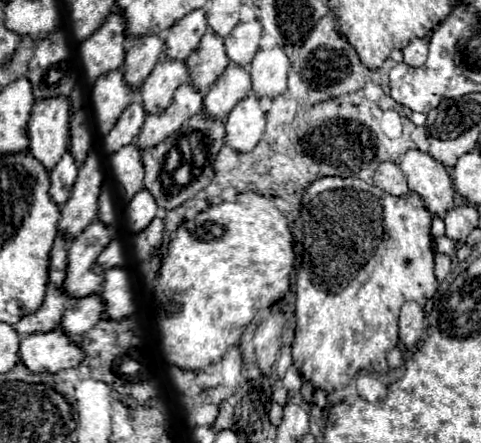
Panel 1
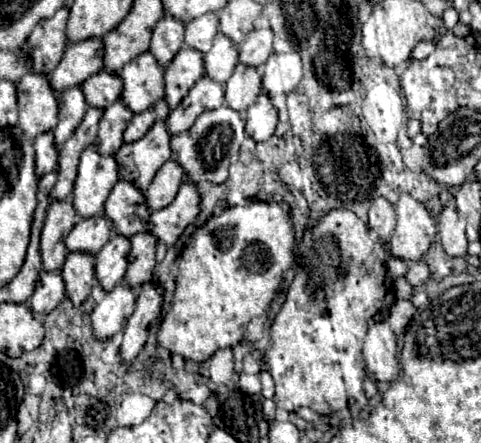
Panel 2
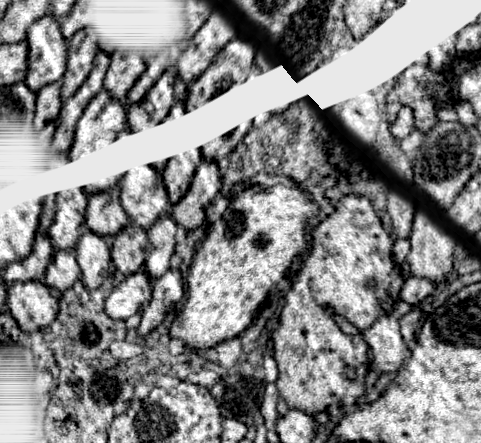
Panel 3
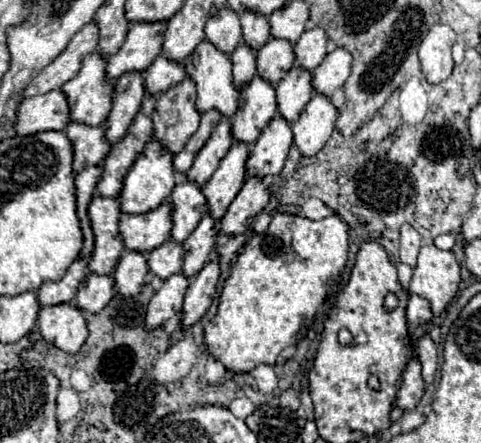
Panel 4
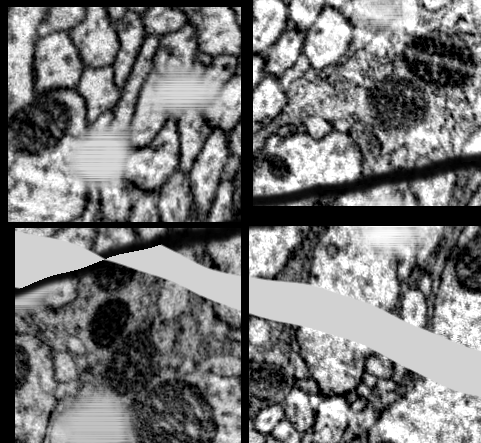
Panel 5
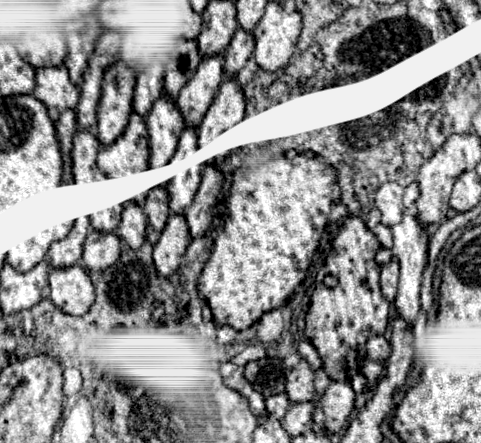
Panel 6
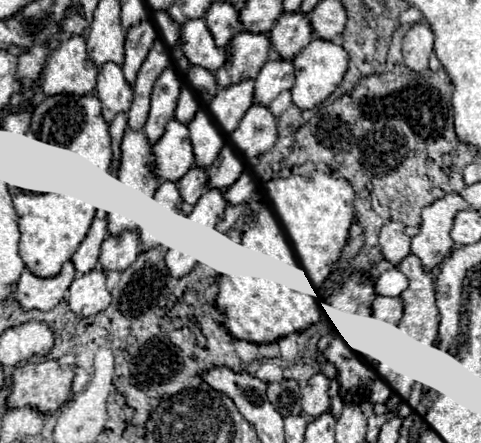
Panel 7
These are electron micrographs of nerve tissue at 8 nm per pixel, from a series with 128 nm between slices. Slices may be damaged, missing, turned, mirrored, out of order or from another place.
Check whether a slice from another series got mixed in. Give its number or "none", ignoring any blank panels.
none

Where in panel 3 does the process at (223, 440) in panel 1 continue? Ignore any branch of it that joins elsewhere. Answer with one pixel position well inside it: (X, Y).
(234, 433)

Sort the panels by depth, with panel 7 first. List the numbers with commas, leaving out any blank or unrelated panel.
7, 6, 5, 4, 3, 2, 1

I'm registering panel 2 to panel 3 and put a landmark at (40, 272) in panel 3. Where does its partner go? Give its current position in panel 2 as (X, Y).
(36, 282)

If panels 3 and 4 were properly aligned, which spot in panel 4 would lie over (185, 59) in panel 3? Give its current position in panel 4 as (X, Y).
(222, 135)

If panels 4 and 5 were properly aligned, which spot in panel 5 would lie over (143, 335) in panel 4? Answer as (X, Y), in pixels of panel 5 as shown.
(129, 288)

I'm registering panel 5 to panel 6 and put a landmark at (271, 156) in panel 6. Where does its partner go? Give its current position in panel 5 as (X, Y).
(313, 121)

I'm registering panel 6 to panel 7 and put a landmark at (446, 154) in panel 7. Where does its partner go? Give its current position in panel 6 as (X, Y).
(450, 104)

